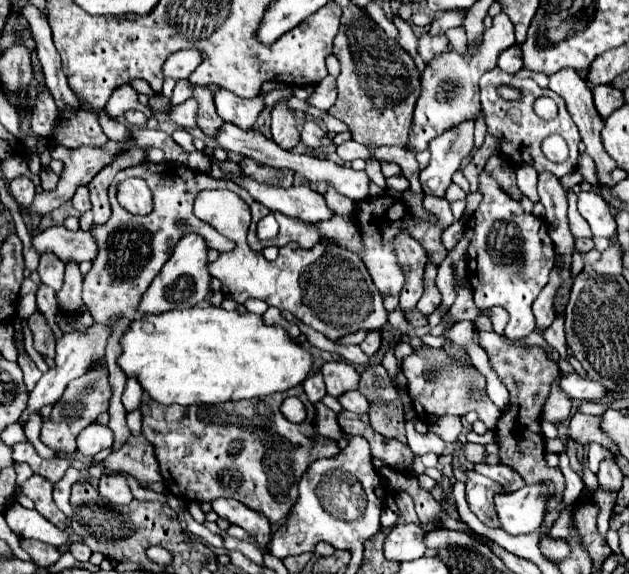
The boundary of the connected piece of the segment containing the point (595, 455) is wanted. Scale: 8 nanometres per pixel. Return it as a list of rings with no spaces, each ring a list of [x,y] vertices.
[[[590,444],[590,448],[588,448],[588,468],[596,474],[600,462],[602,462],[604,458],[608,458],[608,456],[612,456],[610,450],[602,448],[600,444]]]

